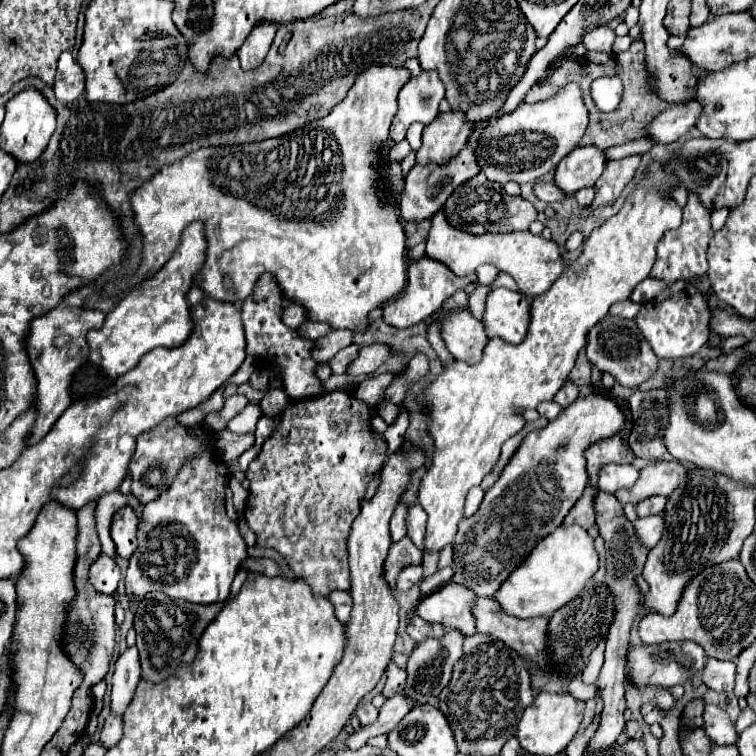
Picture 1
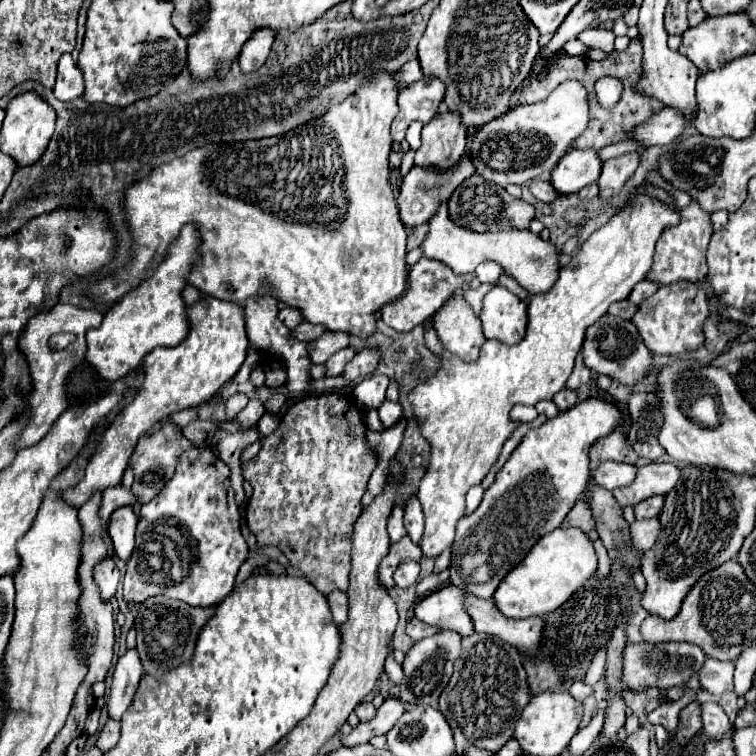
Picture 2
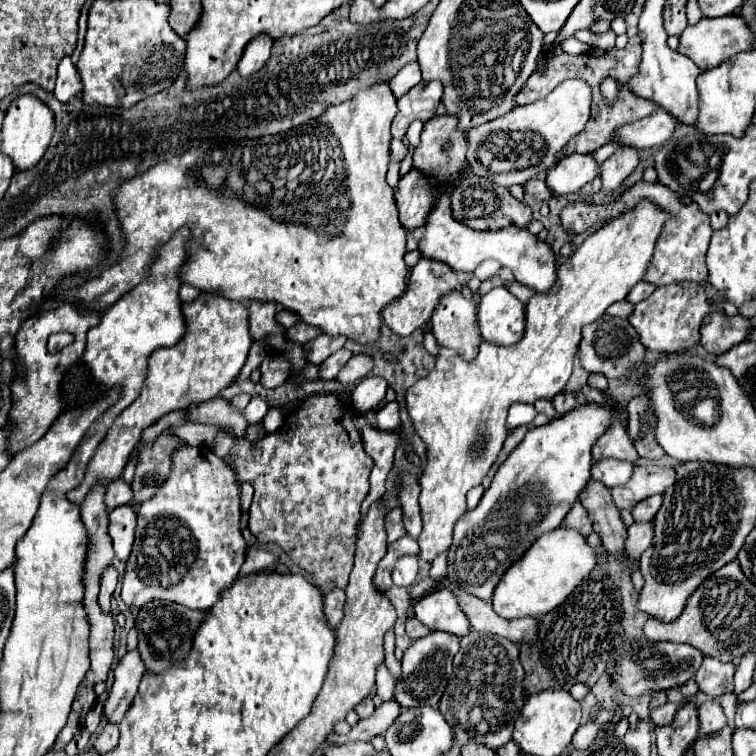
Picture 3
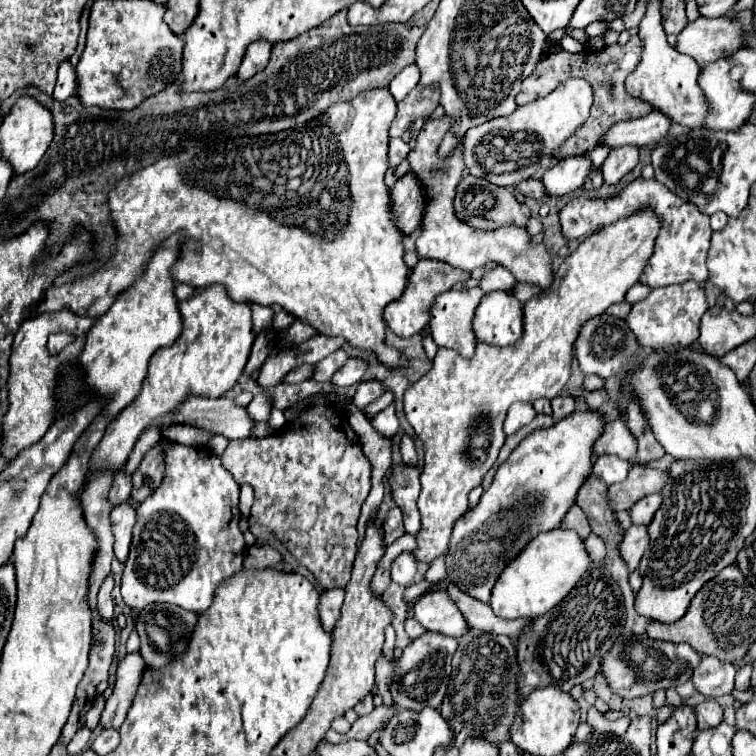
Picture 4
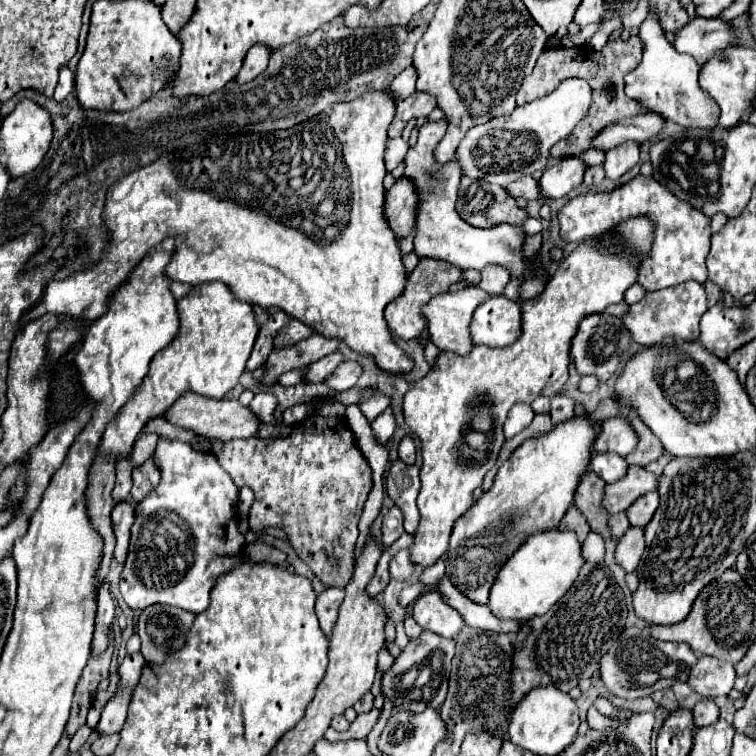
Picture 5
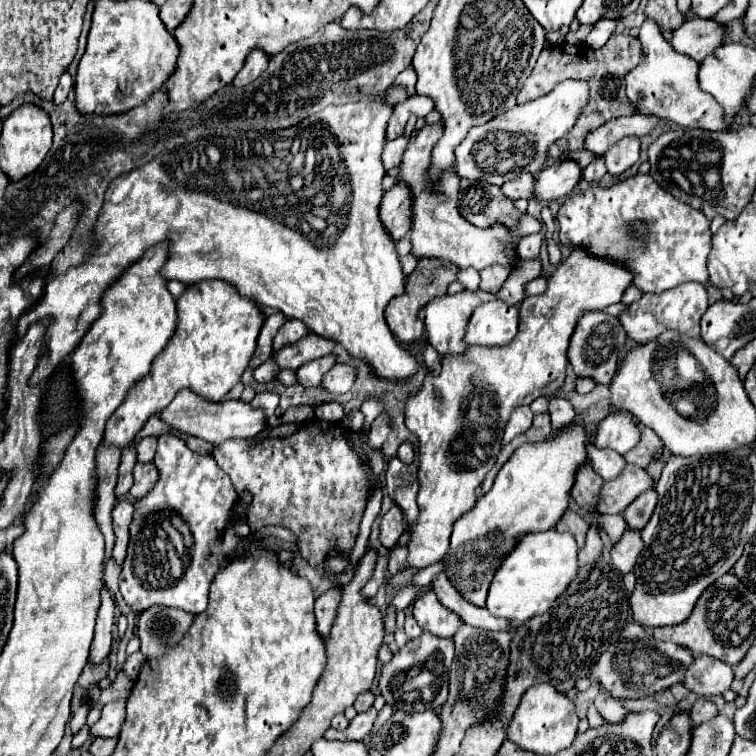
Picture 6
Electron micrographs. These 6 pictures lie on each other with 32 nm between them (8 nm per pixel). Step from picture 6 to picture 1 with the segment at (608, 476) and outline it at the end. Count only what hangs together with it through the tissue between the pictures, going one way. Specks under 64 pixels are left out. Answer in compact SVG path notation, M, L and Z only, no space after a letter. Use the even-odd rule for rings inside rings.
M606 464L600 468L596 486L604 492L614 494L620 488L632 488L638 480L638 470L632 464Z

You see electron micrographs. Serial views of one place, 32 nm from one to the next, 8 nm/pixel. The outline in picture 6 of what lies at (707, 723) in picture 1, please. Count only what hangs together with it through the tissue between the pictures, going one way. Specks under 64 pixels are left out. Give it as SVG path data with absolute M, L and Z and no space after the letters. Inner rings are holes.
M698 698L698 700L692 704L688 716L690 716L692 724L698 726L698 724L702 724L704 720L710 720L712 716L716 716L716 712L718 712L716 706L714 706L708 698Z

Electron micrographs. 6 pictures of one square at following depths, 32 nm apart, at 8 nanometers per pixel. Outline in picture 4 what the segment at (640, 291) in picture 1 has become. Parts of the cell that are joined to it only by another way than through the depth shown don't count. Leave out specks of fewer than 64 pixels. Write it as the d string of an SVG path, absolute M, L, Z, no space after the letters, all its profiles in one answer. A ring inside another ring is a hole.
M638 282L638 284L634 284L634 286L632 286L632 288L626 292L626 302L630 302L630 304L636 304L636 302L644 300L648 294L650 294L650 288Z

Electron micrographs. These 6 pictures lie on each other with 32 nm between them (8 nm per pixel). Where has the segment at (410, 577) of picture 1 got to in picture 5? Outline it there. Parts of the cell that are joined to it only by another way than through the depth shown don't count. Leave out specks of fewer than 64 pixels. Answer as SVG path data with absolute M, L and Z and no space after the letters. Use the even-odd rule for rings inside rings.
M400 550L392 560L390 560L390 576L398 580L408 580L414 572L414 564L408 558L408 550Z

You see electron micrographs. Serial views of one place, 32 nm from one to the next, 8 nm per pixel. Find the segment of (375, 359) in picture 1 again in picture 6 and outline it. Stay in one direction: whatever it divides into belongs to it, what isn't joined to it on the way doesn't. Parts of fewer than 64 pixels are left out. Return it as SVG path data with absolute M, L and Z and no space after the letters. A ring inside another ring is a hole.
M336 364L336 366L332 366L332 372L328 372L328 376L324 376L320 386L330 394L340 396L340 394L350 392L354 380L356 380L356 370L352 366Z

